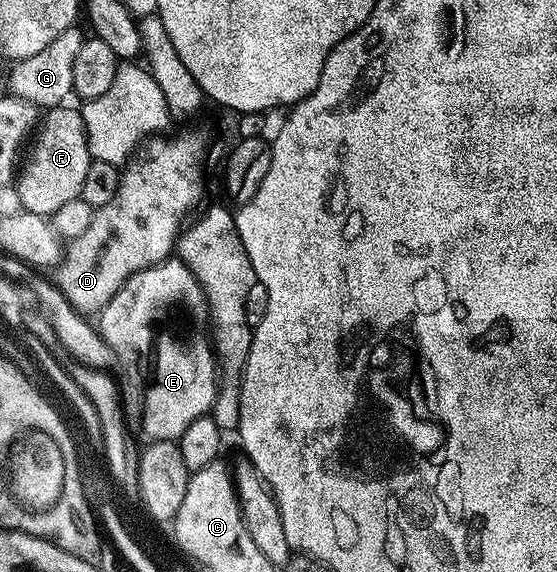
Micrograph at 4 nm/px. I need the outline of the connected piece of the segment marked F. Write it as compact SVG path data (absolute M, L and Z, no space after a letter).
M53 108L45 111L46 119L43 120L26 159L25 154L21 159L20 169L16 174L16 187L22 201L21 209L25 212L51 216L61 205L81 195L84 175L88 172L92 159L81 113L77 109L66 109Z

